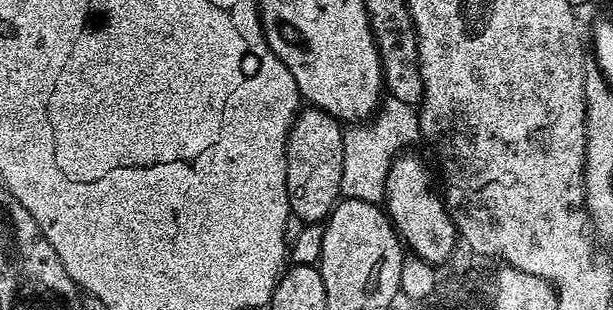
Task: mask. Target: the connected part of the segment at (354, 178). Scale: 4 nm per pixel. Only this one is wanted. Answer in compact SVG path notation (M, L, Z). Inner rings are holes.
M391 96L385 97L371 118L349 125L344 131L341 195L354 200L383 203L386 176L392 161L405 153L411 147L408 145L419 138L420 115L417 107L402 104L402 100Z

